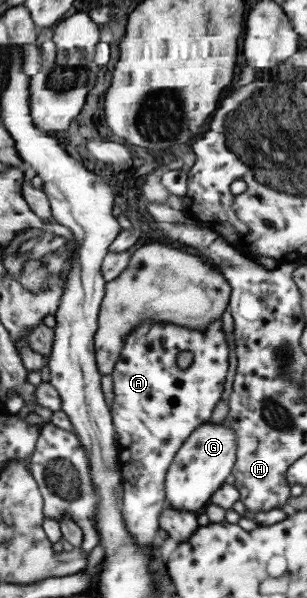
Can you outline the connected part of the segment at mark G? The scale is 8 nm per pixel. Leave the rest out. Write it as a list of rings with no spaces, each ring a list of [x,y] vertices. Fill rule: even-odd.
[[[204,423],[199,426],[176,455],[171,470],[168,470],[167,505],[178,511],[202,509],[231,473],[237,450],[235,432],[226,423]]]

